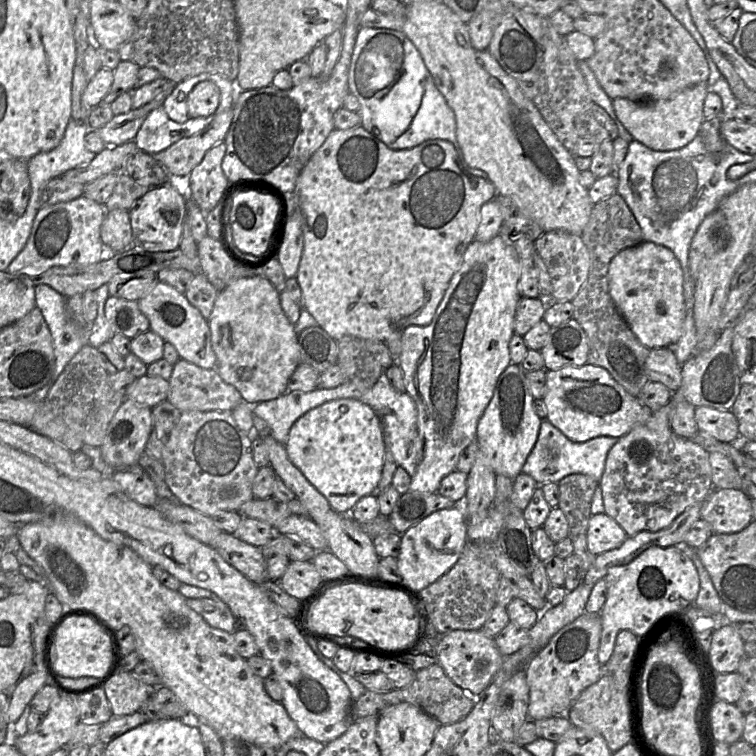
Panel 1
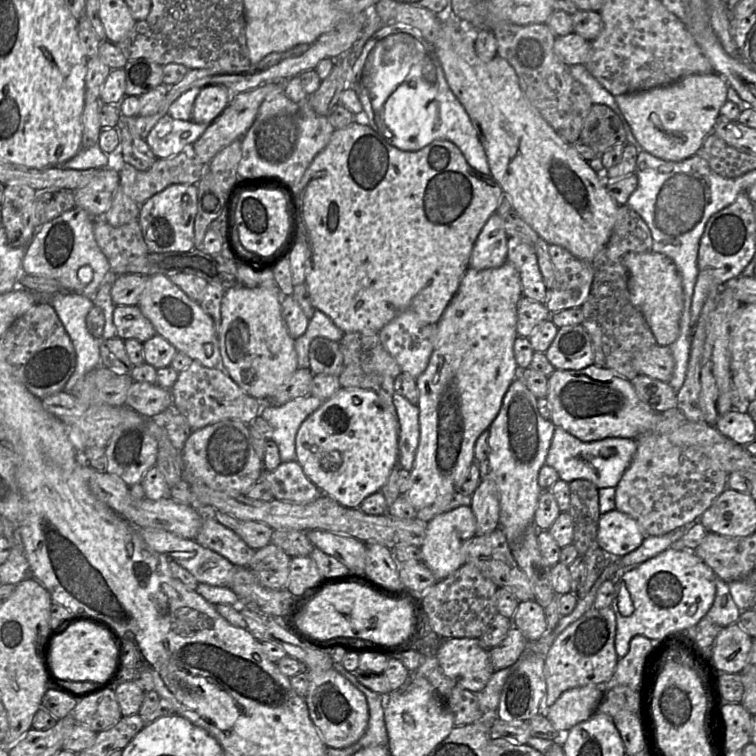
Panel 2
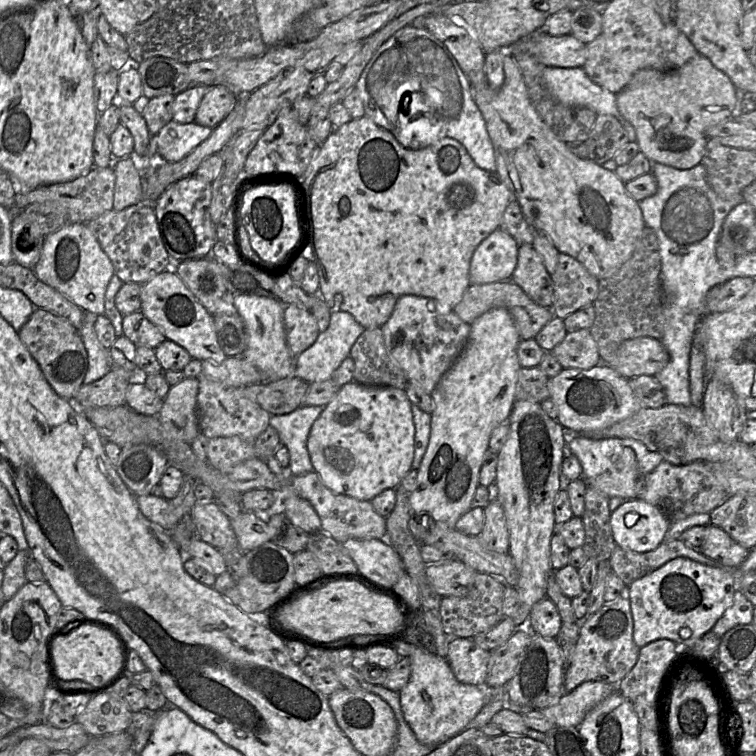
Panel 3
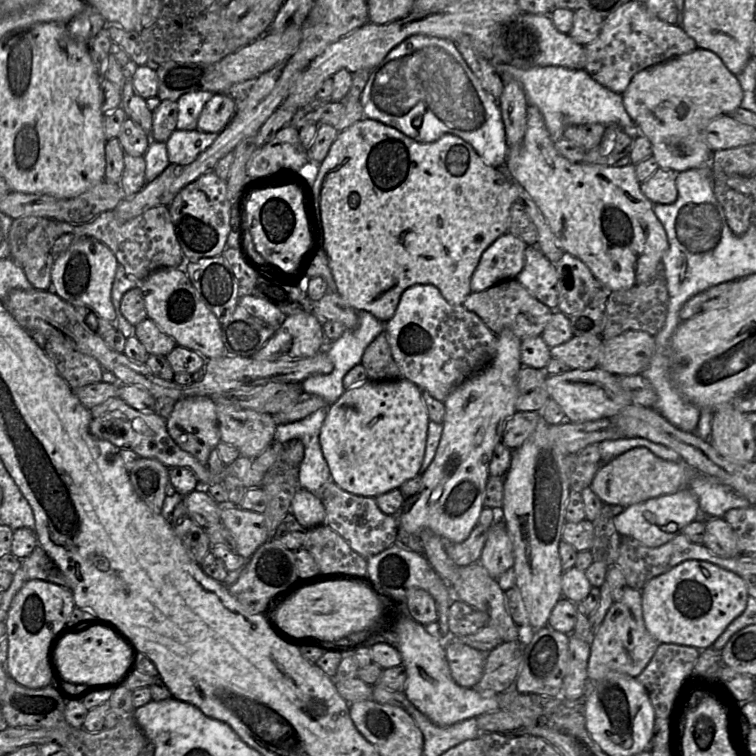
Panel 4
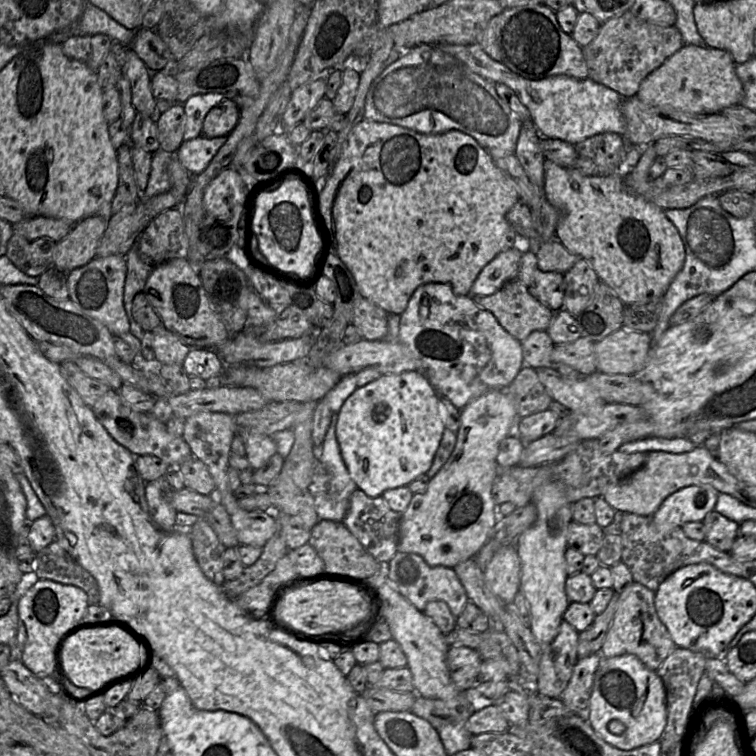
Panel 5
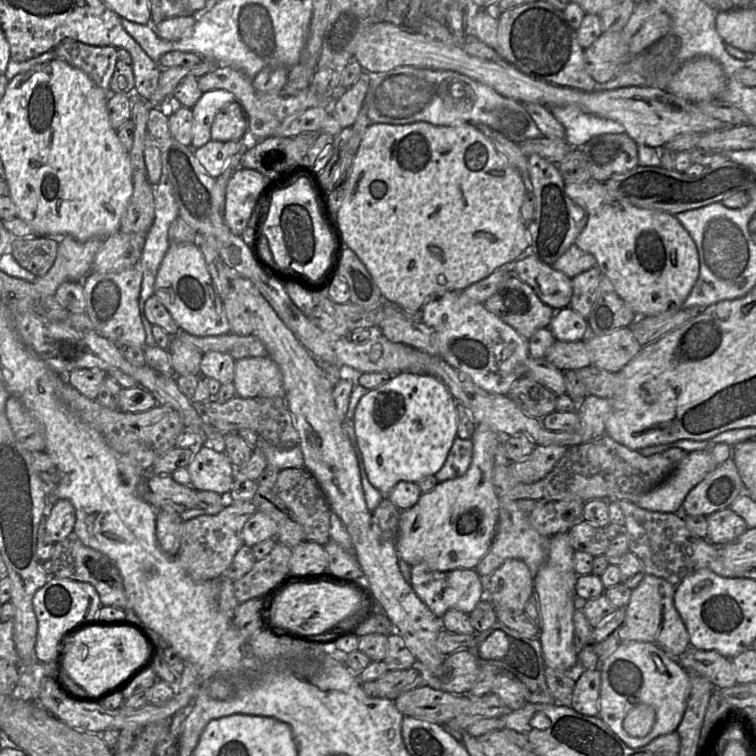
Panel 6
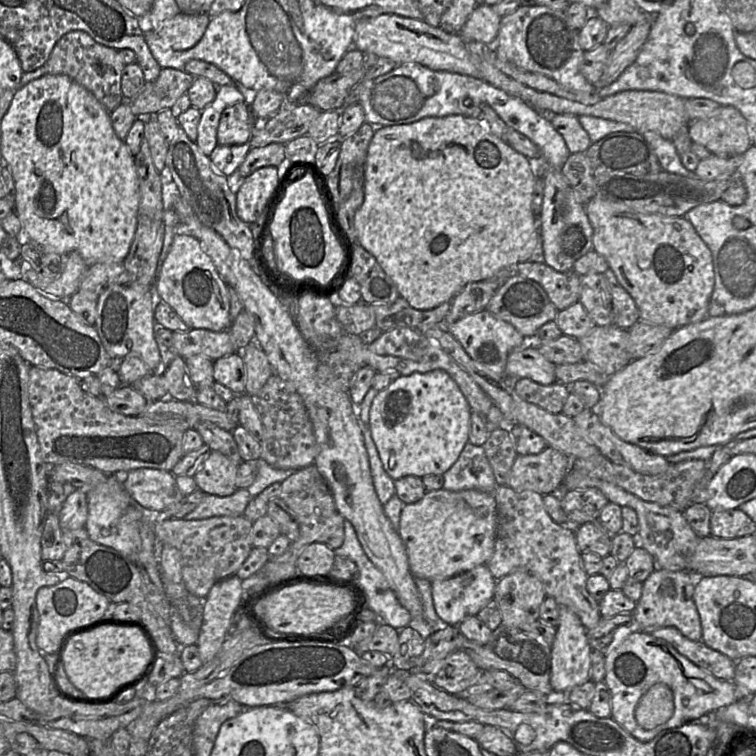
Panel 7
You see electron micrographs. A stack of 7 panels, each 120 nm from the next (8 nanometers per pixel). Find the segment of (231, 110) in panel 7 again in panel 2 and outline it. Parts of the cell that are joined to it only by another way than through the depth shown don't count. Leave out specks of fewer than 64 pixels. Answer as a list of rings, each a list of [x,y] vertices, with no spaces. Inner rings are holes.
[[[224,86],[202,87],[194,101],[191,120],[197,124],[210,125],[224,112],[231,95]]]

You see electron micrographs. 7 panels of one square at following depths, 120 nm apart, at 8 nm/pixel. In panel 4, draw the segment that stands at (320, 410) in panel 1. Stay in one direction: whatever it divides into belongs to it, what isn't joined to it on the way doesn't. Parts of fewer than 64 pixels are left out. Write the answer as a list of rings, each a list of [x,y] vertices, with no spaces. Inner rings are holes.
[[[405,378],[367,381],[345,390],[335,403],[327,407],[327,417],[319,435],[331,481],[349,493],[372,498],[399,488],[404,482],[414,478],[421,468],[429,422],[422,390]]]

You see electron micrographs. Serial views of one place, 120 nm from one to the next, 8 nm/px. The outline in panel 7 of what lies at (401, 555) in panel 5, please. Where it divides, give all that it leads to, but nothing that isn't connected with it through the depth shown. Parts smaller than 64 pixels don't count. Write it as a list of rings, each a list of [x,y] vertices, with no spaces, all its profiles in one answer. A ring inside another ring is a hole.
[[[479,565],[449,578],[431,581],[437,615],[445,623],[457,627],[466,617],[476,616],[493,599],[496,581],[486,565]]]

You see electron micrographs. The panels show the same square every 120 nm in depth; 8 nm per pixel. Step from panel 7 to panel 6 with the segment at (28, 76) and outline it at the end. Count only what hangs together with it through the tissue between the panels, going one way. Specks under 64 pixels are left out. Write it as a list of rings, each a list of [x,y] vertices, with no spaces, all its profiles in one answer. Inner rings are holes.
[[[65,39],[54,48],[54,59],[63,60],[84,72],[98,87],[110,93],[110,82],[118,61],[118,49],[113,46],[91,46],[82,42]]]

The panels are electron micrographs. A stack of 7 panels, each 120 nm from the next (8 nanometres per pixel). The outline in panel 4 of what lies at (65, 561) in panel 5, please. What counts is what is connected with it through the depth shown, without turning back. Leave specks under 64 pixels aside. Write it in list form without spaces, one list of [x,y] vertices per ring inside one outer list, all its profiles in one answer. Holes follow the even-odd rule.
[[[37,546],[33,552],[22,559],[22,561],[26,582],[39,579],[67,587],[64,575],[41,546]]]

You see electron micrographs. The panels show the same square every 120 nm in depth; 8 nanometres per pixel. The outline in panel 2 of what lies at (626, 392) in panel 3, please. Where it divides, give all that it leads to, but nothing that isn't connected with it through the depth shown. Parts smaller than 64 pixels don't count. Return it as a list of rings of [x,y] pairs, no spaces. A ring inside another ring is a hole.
[[[590,365],[581,370],[557,370],[548,377],[546,395],[551,407],[550,421],[582,442],[608,437],[637,439],[653,431],[661,414],[637,396],[632,382],[611,369]]]

